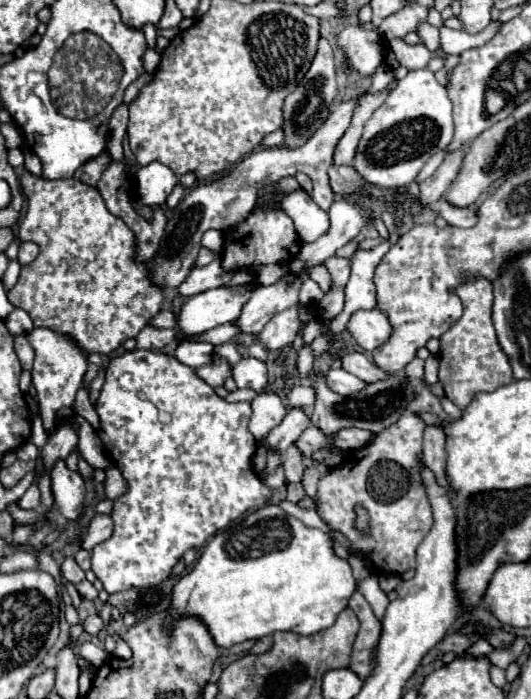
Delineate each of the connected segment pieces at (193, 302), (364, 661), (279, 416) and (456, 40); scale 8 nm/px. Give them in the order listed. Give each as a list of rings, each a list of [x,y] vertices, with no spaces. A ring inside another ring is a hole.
[[[244,285],[240,289],[216,287],[198,293],[182,305],[176,325],[184,335],[198,335],[218,325],[230,323],[238,319],[238,311],[242,311],[242,303],[246,303],[250,291],[252,287]]]
[[[356,591],[352,597],[350,597],[350,603],[348,607],[358,615],[360,619],[360,631],[358,631],[358,637],[354,641],[354,647],[352,647],[352,655],[350,655],[350,665],[348,669],[354,671],[360,679],[366,679],[366,675],[370,675],[370,667],[372,667],[372,653],[374,653],[374,647],[380,639],[380,631],[382,631],[382,625],[380,621],[374,617],[368,601],[364,599],[364,595],[360,591]]]
[[[262,393],[252,401],[252,417],[250,417],[250,433],[260,441],[274,429],[286,415],[286,407],[276,393]]]
[[[492,21],[484,31],[480,31],[478,35],[470,35],[466,31],[458,31],[458,29],[450,29],[450,27],[440,27],[440,47],[448,53],[448,55],[460,55],[466,49],[472,47],[480,47],[484,43],[488,43],[498,29],[502,27],[500,21]]]

